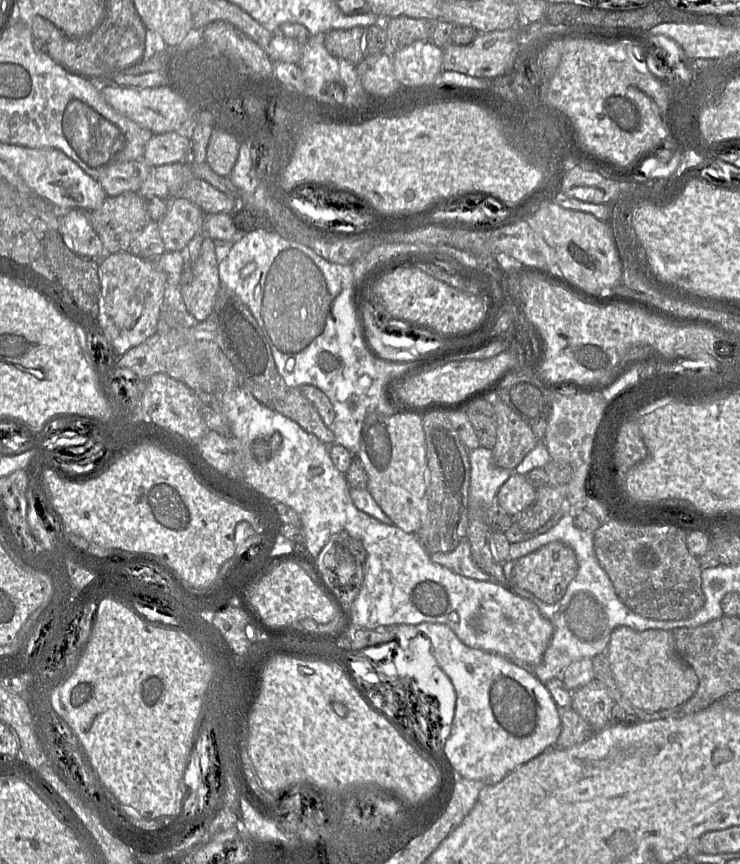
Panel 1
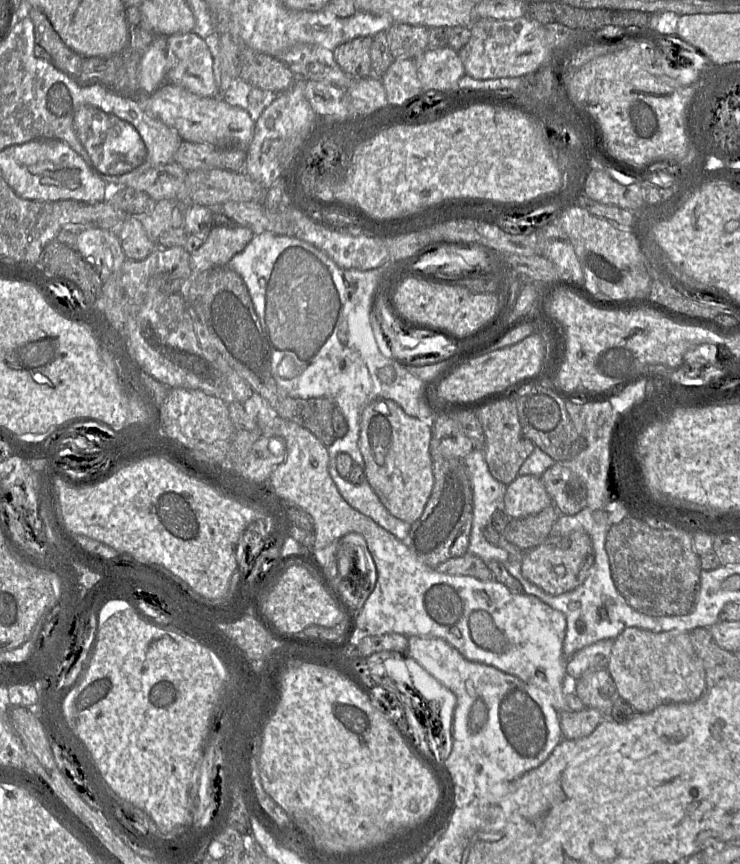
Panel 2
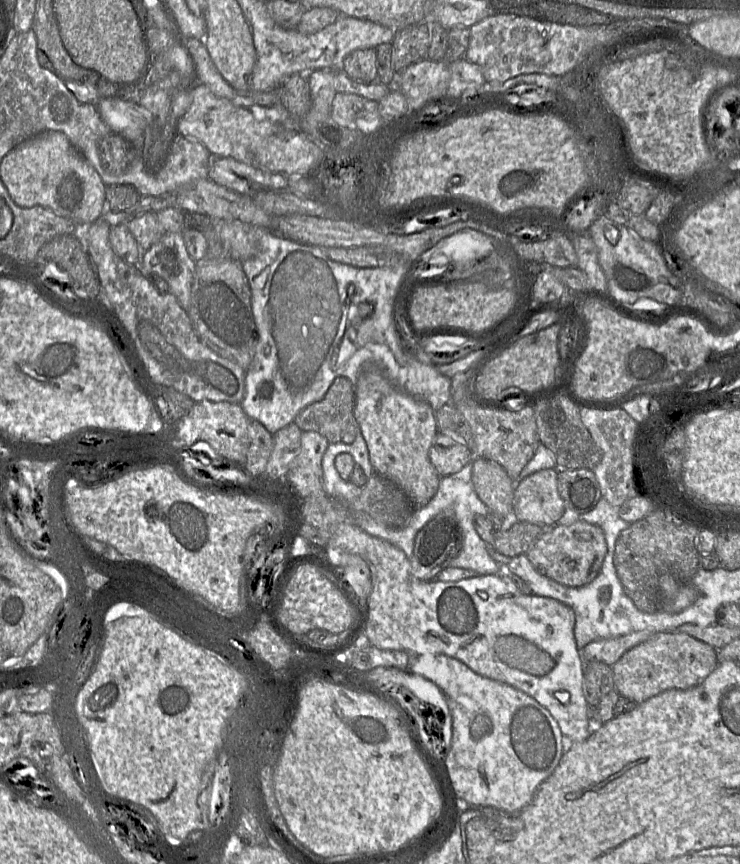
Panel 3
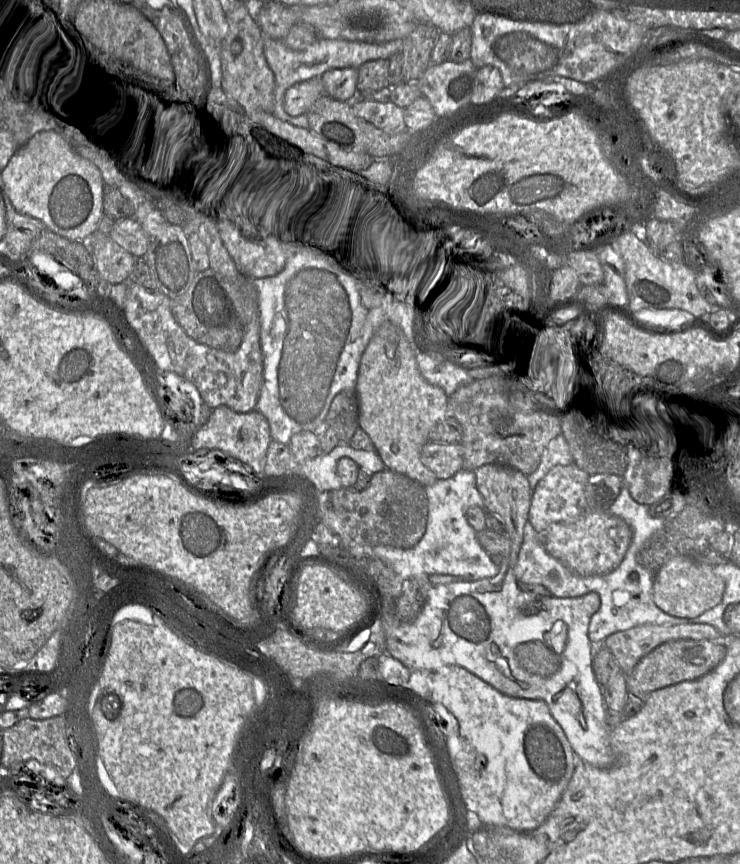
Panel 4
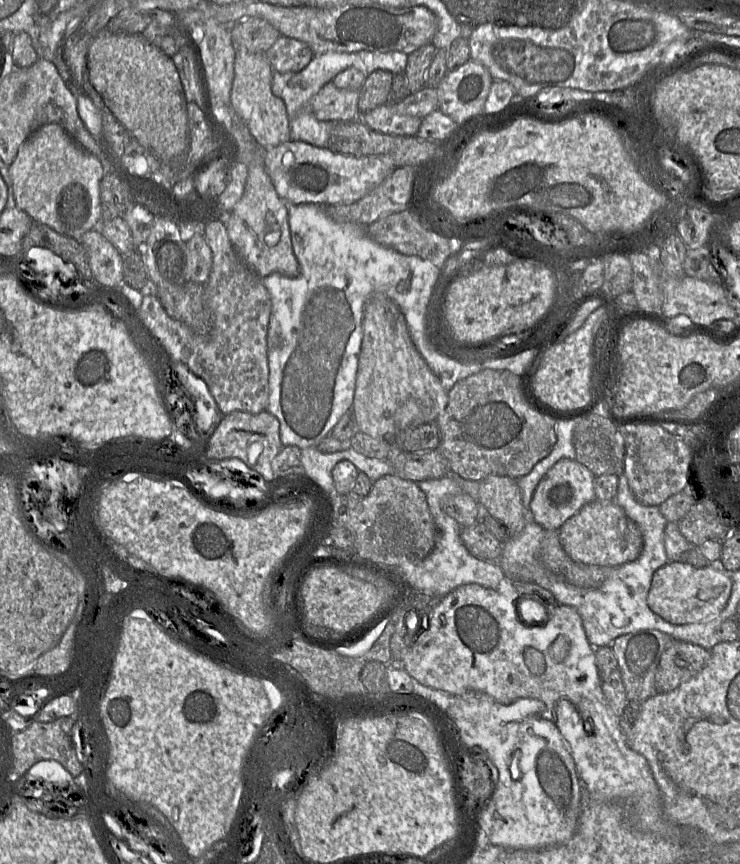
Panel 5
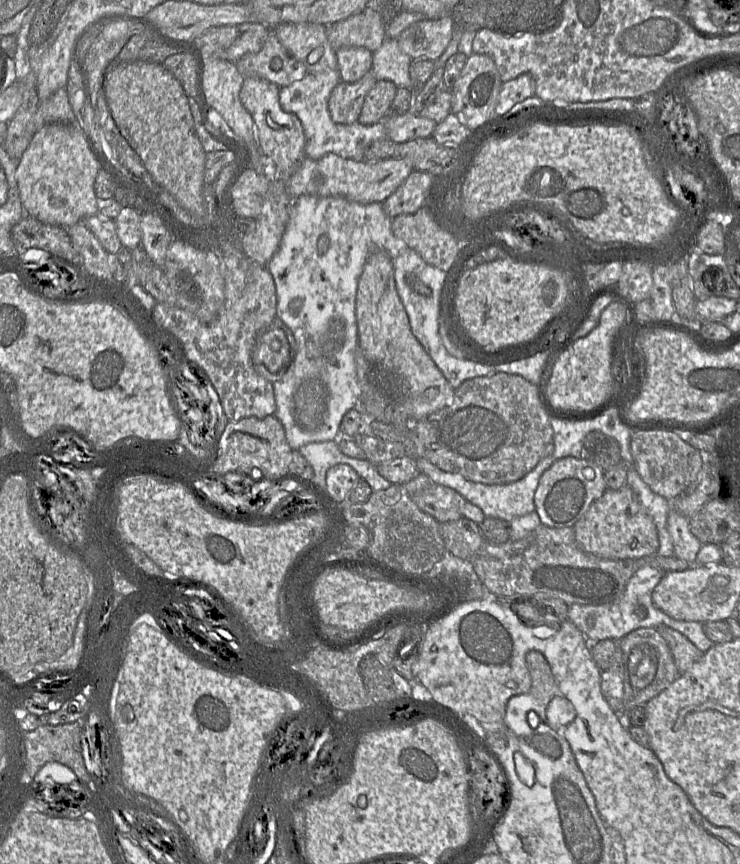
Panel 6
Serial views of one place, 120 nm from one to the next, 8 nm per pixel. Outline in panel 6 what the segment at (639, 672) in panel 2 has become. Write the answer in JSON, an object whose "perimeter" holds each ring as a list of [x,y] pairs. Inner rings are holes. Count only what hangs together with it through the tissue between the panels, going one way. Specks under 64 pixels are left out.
{"perimeter":[[[659,626],[657,630],[670,648],[679,675],[689,670],[703,657],[704,653],[682,633],[667,626]]]}

